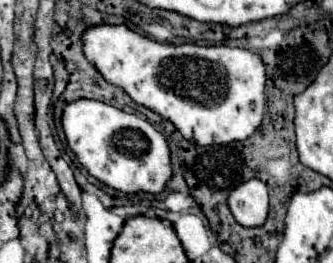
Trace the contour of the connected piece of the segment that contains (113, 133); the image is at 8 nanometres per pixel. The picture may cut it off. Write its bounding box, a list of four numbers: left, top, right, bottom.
[61,100,171,194]

